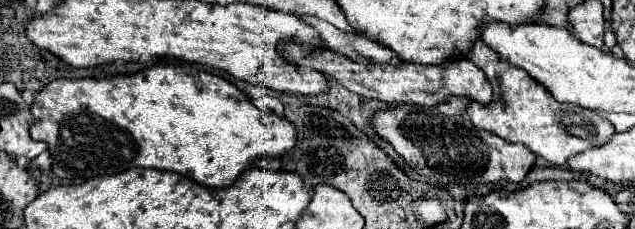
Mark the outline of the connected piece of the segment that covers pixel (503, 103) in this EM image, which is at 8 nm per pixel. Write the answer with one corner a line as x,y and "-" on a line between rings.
483,41
475,43
467,59
471,59
479,67
483,65
485,73
499,89
499,97
495,97
491,105
469,105
467,113
477,129
495,133
509,143
527,145
535,155
547,159
551,165
561,169
567,169
567,161
573,155
607,143
607,139
611,139
611,135
615,133
615,127
607,119
599,117
595,111
559,103
531,75
525,75
523,69
501,61
501,57
495,51
491,51
491,47
487,47

